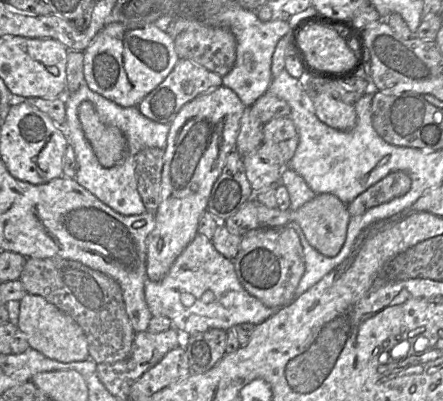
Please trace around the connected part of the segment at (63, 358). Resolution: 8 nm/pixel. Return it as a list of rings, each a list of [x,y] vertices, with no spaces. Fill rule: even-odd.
[[[27,293],[20,301],[17,327],[26,335],[30,347],[49,359],[63,363],[89,359],[88,342],[82,327],[41,296]]]

